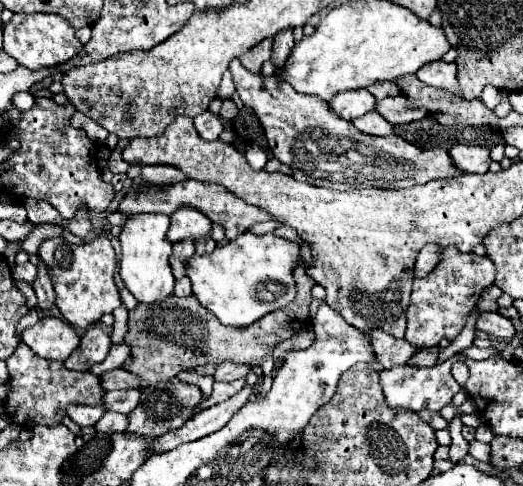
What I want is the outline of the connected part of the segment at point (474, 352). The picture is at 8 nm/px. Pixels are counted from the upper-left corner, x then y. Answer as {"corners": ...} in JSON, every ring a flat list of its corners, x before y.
{"corners":[[471,345,471,347,467,347,467,349,461,351,461,355,467,355,467,357,471,357,471,359,487,359,487,357,491,357,491,355,495,355,495,353,497,353,495,349,479,349,479,347,475,347,475,345]]}

